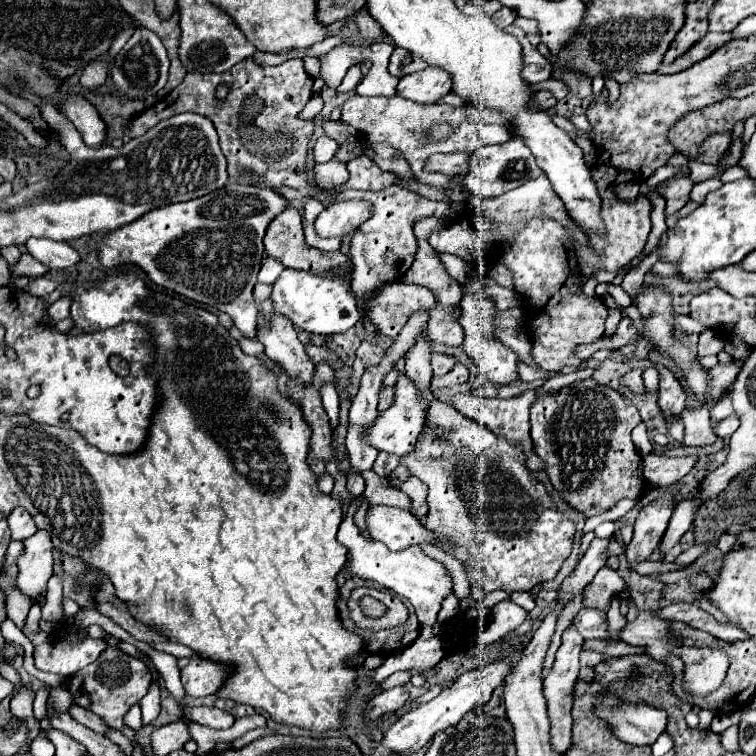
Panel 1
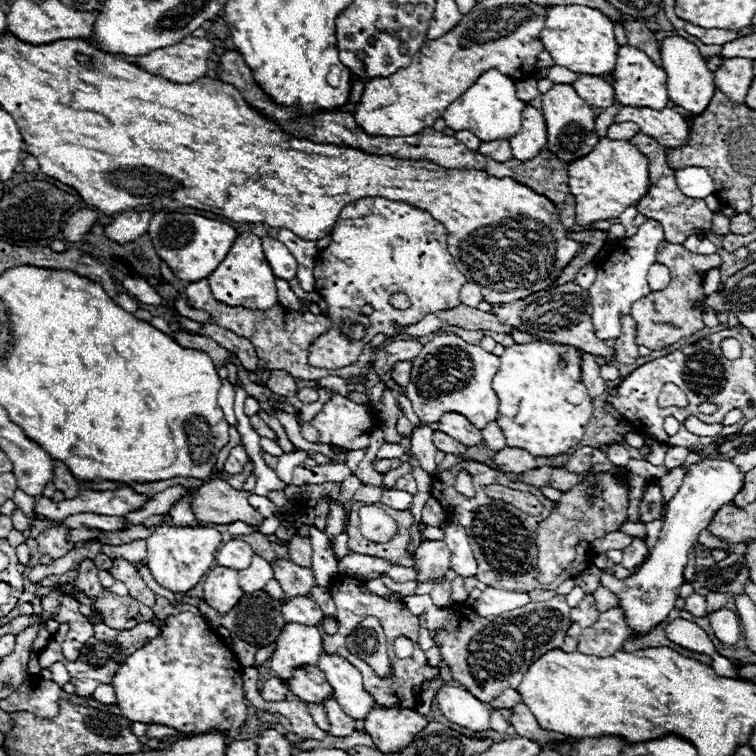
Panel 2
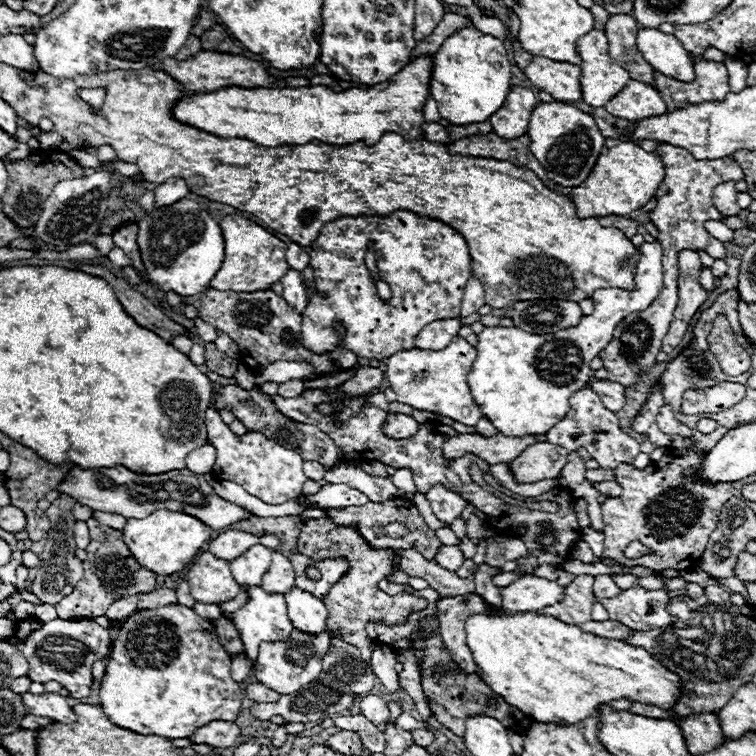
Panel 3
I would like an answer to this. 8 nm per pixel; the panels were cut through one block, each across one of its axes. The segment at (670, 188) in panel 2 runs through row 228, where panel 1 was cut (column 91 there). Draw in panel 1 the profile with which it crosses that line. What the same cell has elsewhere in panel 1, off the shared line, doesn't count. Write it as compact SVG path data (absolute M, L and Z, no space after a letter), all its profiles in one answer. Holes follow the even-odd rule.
M108 646L94 664L78 670L72 676L68 690L74 696L76 704L82 704L82 708L88 708L94 714L98 714L110 728L120 730L128 738L134 738L134 730L126 728L122 718L148 692L150 680L152 680L152 674L148 672L144 662L124 654L118 648Z

